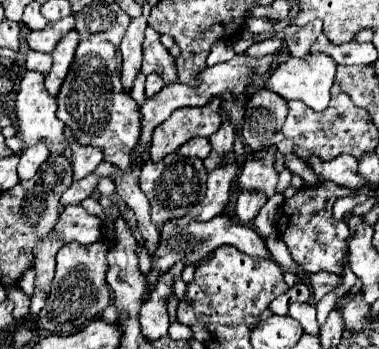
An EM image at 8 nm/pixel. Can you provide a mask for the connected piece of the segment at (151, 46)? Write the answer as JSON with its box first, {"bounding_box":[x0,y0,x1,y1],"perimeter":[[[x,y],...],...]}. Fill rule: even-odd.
{"bounding_box":[142,26,178,84],"perimeter":[[[148,26],[142,48],[144,48],[144,60],[142,60],[142,72],[144,74],[158,72],[158,74],[162,74],[166,84],[178,80],[176,68],[174,68],[174,58],[168,52],[168,48],[160,44],[160,32],[156,32],[154,28]]]}

